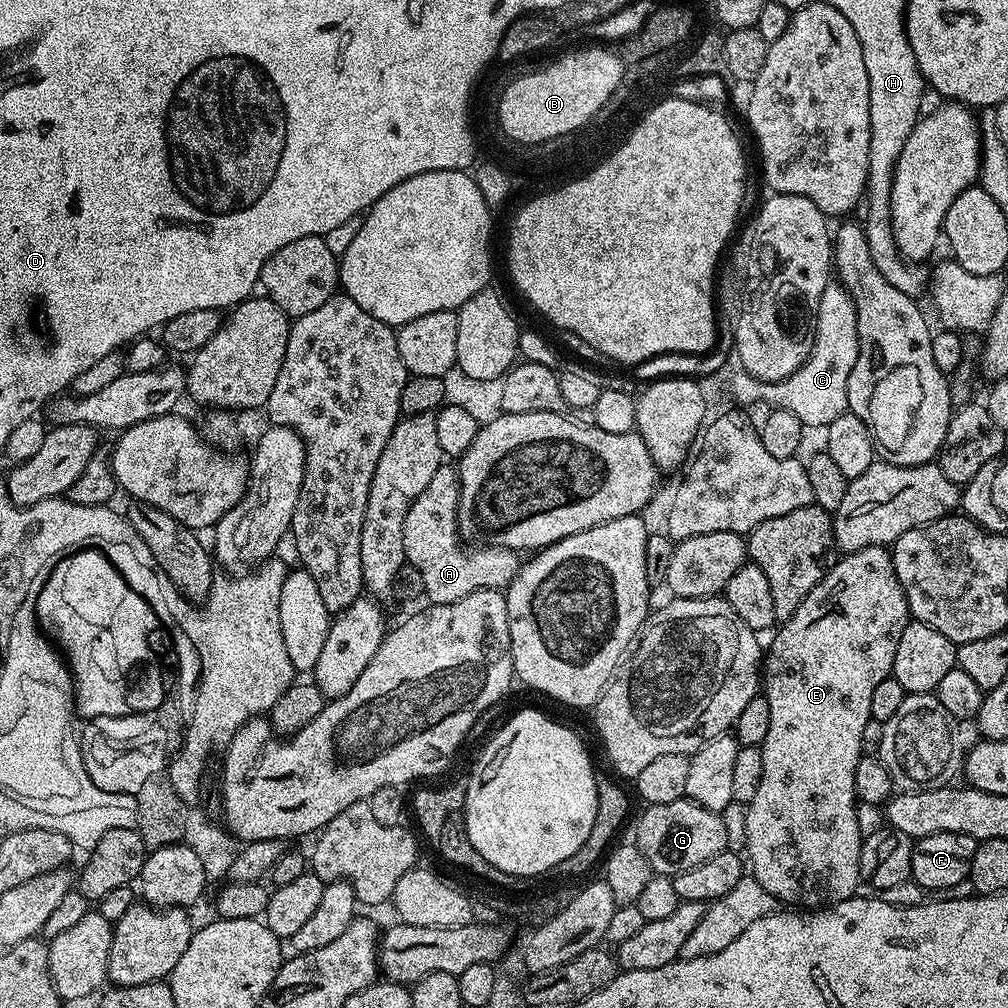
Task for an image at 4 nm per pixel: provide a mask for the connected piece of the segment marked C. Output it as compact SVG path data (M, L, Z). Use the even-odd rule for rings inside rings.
M829 282L822 290L822 302L818 302L816 337L810 354L794 374L777 384L767 384L743 370L737 371L732 380L732 396L740 404L756 404L765 400L772 408L781 408L809 429L823 429L834 418L848 411L848 383L850 370L858 362L858 318L855 302L839 282ZM812 427L812 428L811 428Z

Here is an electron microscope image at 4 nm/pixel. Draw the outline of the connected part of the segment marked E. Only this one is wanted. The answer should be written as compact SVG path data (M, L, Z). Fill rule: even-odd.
M871 544L857 552L850 552L839 557L835 563L825 571L824 576L802 598L802 606L794 610L794 614L788 620L783 621L775 629L776 637L772 645L767 645L766 655L762 660L762 694L770 702L770 731L766 733L763 744L760 745L762 754L762 783L758 786L758 794L746 806L746 864L750 874L758 882L758 886L765 888L781 905L795 906L800 910L815 910L851 900L857 895L856 887L861 887L860 878L860 846L862 834L858 830L858 814L856 813L857 799L854 790L854 770L858 766L861 755L864 752L862 742L862 730L866 730L866 722L872 719L870 714L870 697L878 682L882 682L887 676L891 676L894 666L894 654L898 651L898 638L902 638L902 630L910 622L910 613L906 594L894 574L894 562L892 553L887 547L879 544Z

